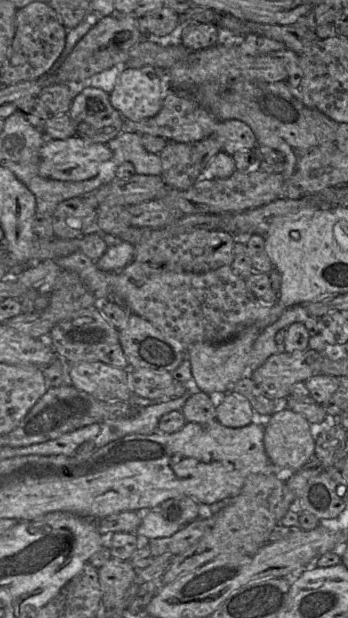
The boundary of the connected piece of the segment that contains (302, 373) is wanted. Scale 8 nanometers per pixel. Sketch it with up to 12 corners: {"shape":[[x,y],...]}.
{"shape":[[310,348],[271,355],[251,374],[285,401],[291,386],[320,373],[323,353]]}

